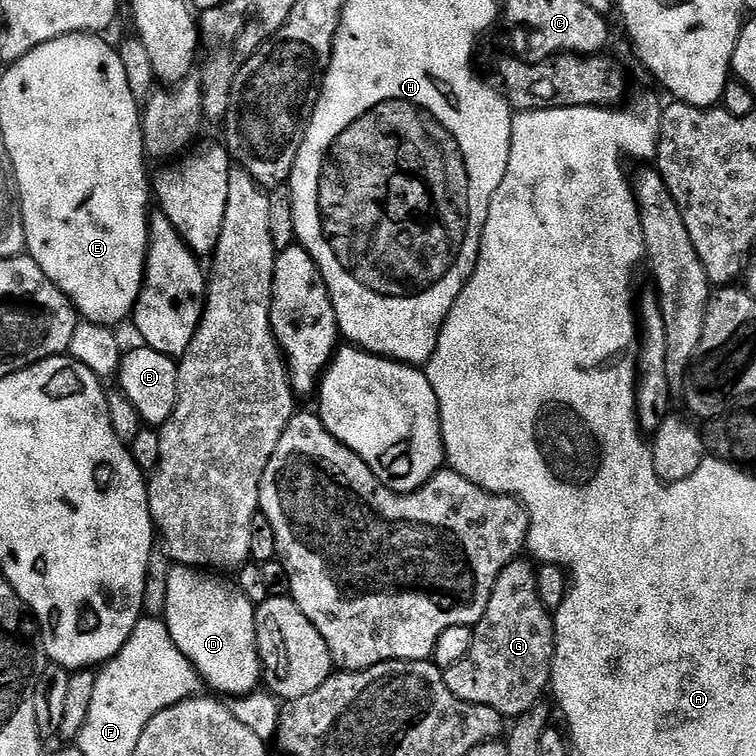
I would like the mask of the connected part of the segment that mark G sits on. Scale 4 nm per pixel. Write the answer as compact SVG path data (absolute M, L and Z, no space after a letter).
M517 558L509 562L502 574L498 574L490 602L486 602L486 614L482 614L480 621L472 628L472 633L474 646L470 646L470 654L466 654L462 662L443 669L444 681L446 686L450 686L450 694L462 698L462 702L490 706L490 710L498 710L505 718L526 714L541 703L543 696L540 695L546 692L552 678L556 621L550 609L538 598L536 568L533 565L528 565L524 558Z

